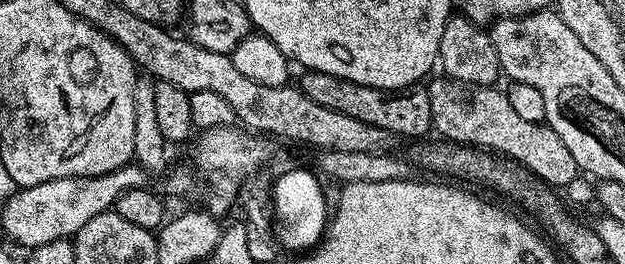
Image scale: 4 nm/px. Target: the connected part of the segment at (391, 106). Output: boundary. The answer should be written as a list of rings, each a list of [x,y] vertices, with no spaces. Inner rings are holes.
[[[305,70],[301,75],[298,88],[322,107],[332,107],[332,111],[352,115],[352,119],[360,119],[360,123],[372,123],[372,127],[380,127],[399,138],[422,137],[431,132],[432,105],[430,91],[425,84],[410,85],[407,89],[377,89],[326,72]]]

